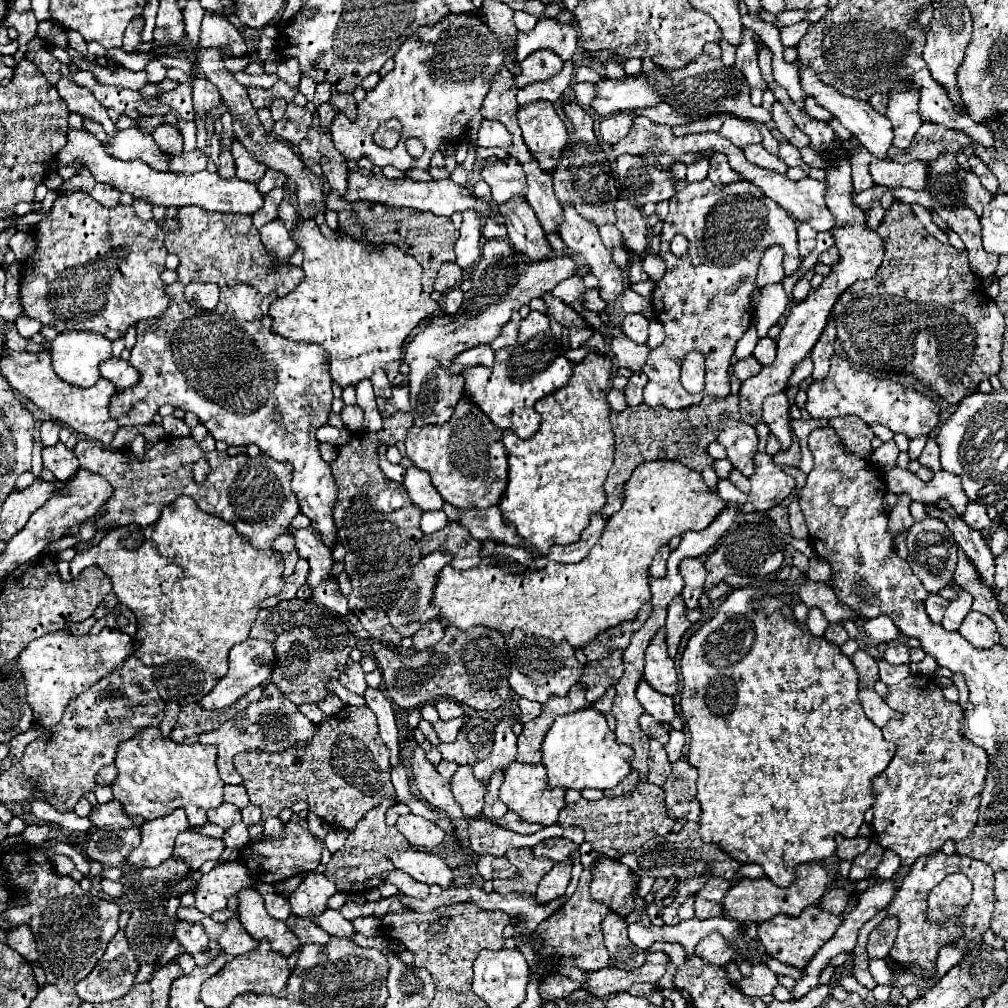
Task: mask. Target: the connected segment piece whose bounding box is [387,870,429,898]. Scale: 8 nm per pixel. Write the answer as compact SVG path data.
M393 870L387 880L397 886L399 892L407 894L407 896L413 896L413 898L427 898L429 896L429 886L427 884L419 884L417 880L413 880L411 876L407 876L405 872L399 872L399 870Z

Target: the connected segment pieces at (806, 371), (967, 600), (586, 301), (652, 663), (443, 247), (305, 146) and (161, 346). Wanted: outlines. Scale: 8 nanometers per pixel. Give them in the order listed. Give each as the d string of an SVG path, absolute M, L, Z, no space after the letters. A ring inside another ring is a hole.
M807 356L807 358L803 360L803 364L799 364L799 366L795 368L795 374L789 378L787 388L789 388L789 386L797 386L797 384L801 384L807 376L811 376L811 370L813 370L813 360Z
M965 590L959 592L959 598L949 604L941 626L949 632L955 632L959 628L959 624L963 622L963 618L967 616L967 612L971 610L971 602L973 602L973 596L969 592L965 592Z
M587 288L583 294L583 306L593 312L601 312L605 308L605 302L599 298L597 288Z
M661 628L645 652L645 670L643 678L651 688L665 696L675 696L677 692L677 672L673 660L667 656L665 646L665 630Z
M336 190L329 192L327 208L339 214L339 230L343 230L347 236L361 242L395 244L403 252L417 258L417 262L423 266L423 290L429 294L433 290L433 282L441 264L455 260L453 244L459 238L459 230L453 226L453 222L449 218L435 216L431 212L417 212L409 208L397 210L397 208L385 208L381 204L367 204L367 202L351 204L335 193Z
M317 110L313 112L311 128L309 128L307 136L299 142L297 150L299 150L299 156L303 160L313 160L313 162L321 160L321 154L319 154L319 114L317 114Z
M187 206L187 208L177 208L177 222L179 222L179 228L173 230L173 232L167 232L165 236L165 246L169 250L169 254L177 254L179 256L179 280L171 286L167 286L167 296L171 298L171 304L169 308L157 316L157 318L151 318L151 320L141 320L135 328L137 328L137 342L135 346L131 348L129 363L133 368L139 370L139 384L127 388L127 390L119 390L115 392L115 396L111 396L111 416L115 416L115 422L119 426L137 426L137 424L151 424L153 416L157 414L159 406L163 404L169 404L169 406L177 406L181 408L183 412L191 410L197 414L197 418L205 424L205 428L211 432L211 436L215 440L223 440L227 442L229 446L249 446L249 444L257 444L261 448L261 452L265 452L267 456L271 456L273 460L279 460L279 462L289 462L293 466L293 480L291 480L291 490L295 492L295 496L299 498L299 506L301 506L301 512L311 520L311 526L321 534L323 542L331 548L335 542L337 542L337 528L333 524L333 506L335 506L335 500L337 500L337 486L335 486L335 480L331 476L331 468L329 464L321 458L319 454L319 442L315 438L315 430L319 426L323 426L329 418L329 412L331 412L331 400L333 400L333 394L331 394L331 376L327 372L329 368L329 358L325 354L325 350L317 344L305 344L305 342L293 342L293 340L285 340L281 338L279 334L271 332L271 316L269 316L269 304L275 300L275 298L281 298L281 296L287 296L289 292L293 292L297 288L297 284L303 280L303 270L291 262L287 264L279 264L279 260L271 260L271 256L267 256L267 250L263 248L261 240L259 240L259 230L253 226L251 222L251 216L243 216L243 214L223 214L223 212L207 212L203 208L195 208L195 206ZM191 282L215 282L219 288L221 288L221 298L219 298L219 304L213 308L213 310L199 310L199 308L193 308L191 304L187 304L185 300L185 286L191 284Z

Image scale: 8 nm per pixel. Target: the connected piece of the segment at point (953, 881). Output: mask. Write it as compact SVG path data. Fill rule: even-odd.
M951 874L929 894L929 920L959 916L961 908L971 900L971 880L965 874Z

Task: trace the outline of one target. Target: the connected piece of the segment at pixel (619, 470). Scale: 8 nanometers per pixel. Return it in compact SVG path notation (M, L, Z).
M711 396L703 398L701 404L683 408L683 410L669 410L669 408L651 408L649 404L639 404L635 408L625 408L621 412L611 412L611 430L615 434L615 452L613 452L613 468L609 470L607 482L605 482L605 494L607 502L603 506L605 516L609 518L613 512L617 512L623 506L623 486L629 480L633 468L639 462L647 460L679 460L687 468L695 472L703 472L707 466L713 464L713 458L707 454L707 446L715 440L713 428L721 420L723 414L733 414L733 418L739 420L737 414L737 396L727 396L723 400L715 400Z

